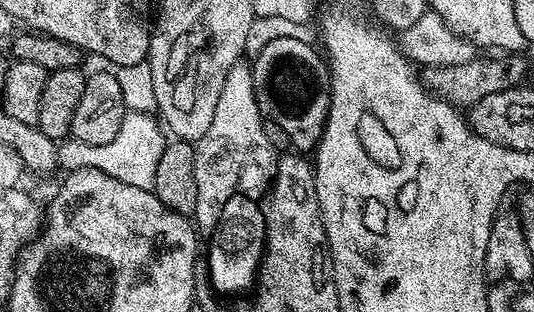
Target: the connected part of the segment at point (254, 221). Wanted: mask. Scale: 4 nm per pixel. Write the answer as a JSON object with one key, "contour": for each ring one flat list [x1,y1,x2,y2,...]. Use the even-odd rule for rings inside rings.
{"contour":[[233,194,221,209,220,221,208,243,210,247,206,258,209,261,210,283,215,292,226,296,248,288,251,290,265,254,266,217,263,206,253,196]]}

